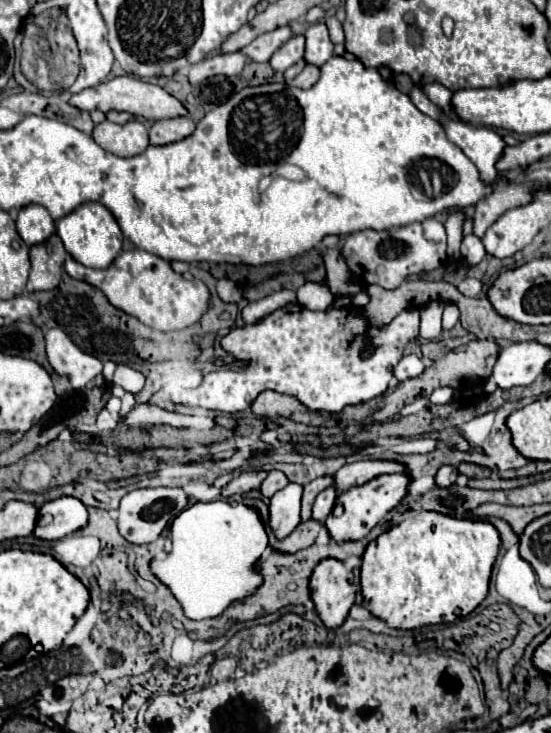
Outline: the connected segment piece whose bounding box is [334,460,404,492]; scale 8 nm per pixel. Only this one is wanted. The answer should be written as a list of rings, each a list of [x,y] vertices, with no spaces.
[[[364,460],[364,462],[352,462],[342,466],[334,474],[334,486],[336,490],[344,492],[354,486],[366,484],[368,480],[382,476],[382,474],[394,474],[394,472],[404,472],[402,464],[388,462],[388,460]]]

